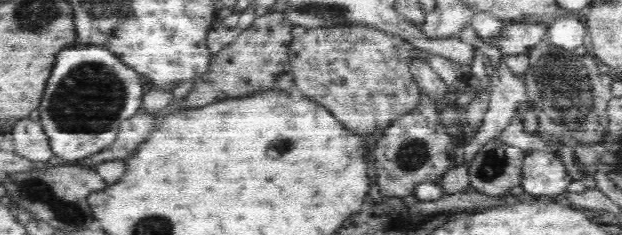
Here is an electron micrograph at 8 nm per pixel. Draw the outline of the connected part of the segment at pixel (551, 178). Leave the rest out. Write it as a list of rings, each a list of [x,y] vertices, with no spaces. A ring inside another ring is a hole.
[[[529,149],[524,156],[520,170],[520,185],[518,191],[525,191],[531,195],[552,196],[559,198],[567,191],[569,183],[573,181],[563,163],[547,152]]]

